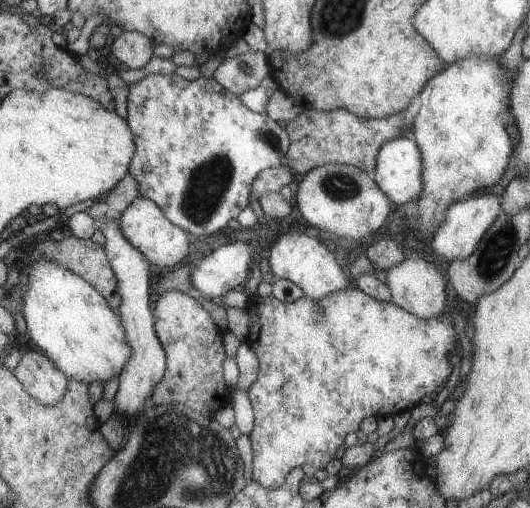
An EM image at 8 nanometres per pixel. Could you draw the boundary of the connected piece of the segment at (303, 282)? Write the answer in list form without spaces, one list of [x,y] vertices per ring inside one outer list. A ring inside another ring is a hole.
[[[292,229],[292,231],[280,235],[269,249],[268,263],[272,274],[276,279],[292,282],[308,299],[318,301],[324,295],[348,288],[348,279],[344,277],[342,269],[334,261],[332,253],[324,245],[320,245],[316,239],[306,237],[304,233]]]

